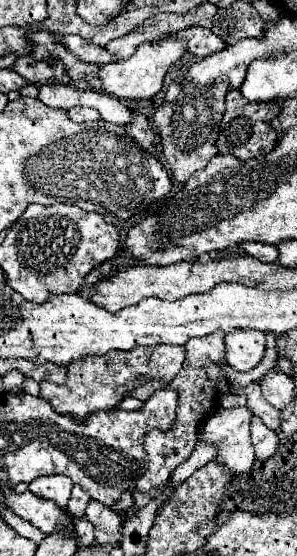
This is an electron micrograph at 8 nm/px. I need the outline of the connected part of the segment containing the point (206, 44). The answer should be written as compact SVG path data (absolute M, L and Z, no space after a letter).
M189 27L185 31L171 35L171 37L187 39L187 51L191 51L199 57L207 57L211 53L225 49L225 43L215 33L211 33L209 29L203 29L203 27Z

